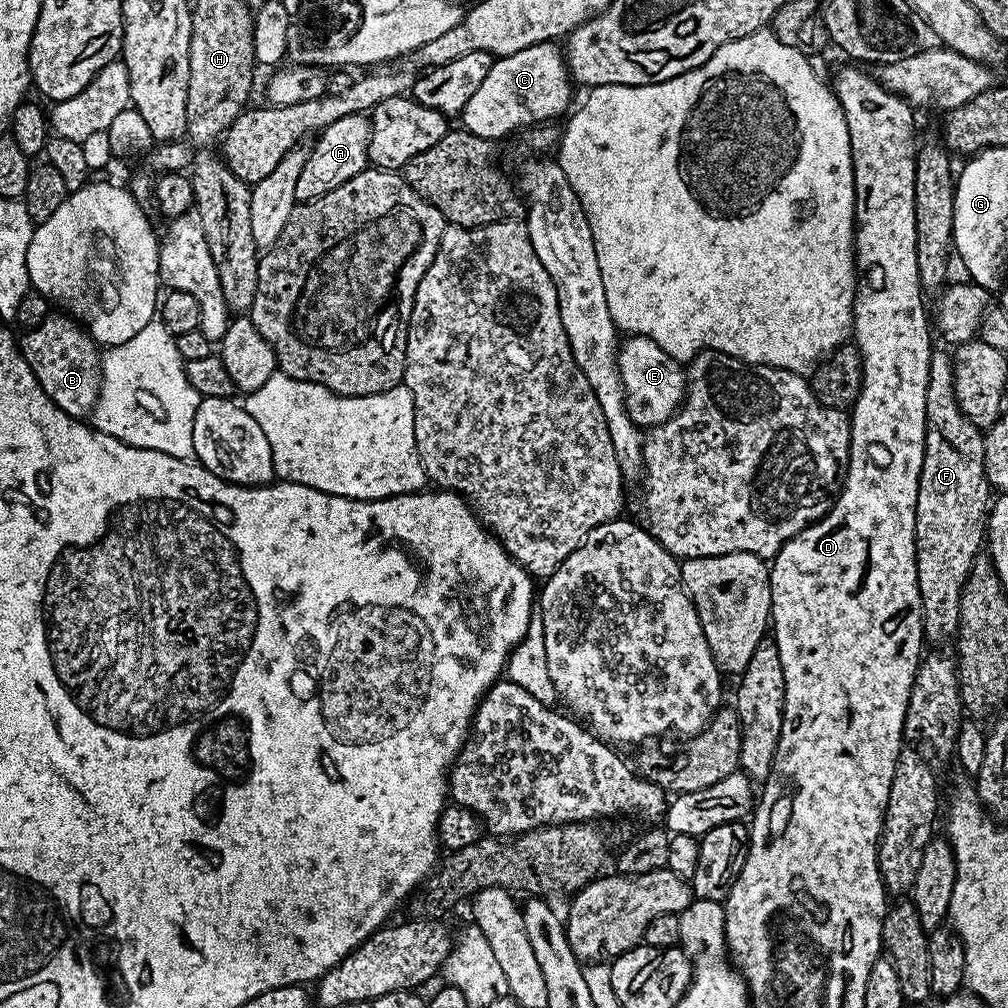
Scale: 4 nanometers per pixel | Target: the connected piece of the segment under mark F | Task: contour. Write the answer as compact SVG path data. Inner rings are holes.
M933 351L926 386L926 438L924 461L918 482L916 503L916 569L918 590L924 611L924 639L929 645L948 644L955 641L960 631L960 599L962 586L970 574L976 557L981 555L986 540L986 513L990 508L990 485L984 473L984 432L962 414L956 397L956 369L951 355Z

